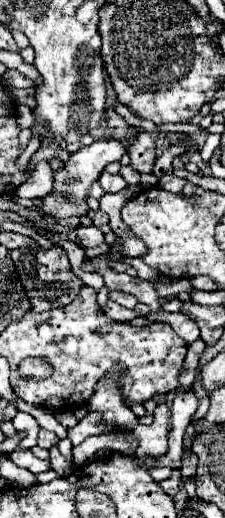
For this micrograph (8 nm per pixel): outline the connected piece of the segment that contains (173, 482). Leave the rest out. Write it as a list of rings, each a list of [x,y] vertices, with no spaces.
[[[174,470],[168,480],[160,482],[160,486],[164,488],[164,492],[166,492],[168,496],[176,496],[176,492],[180,490],[180,470]]]

